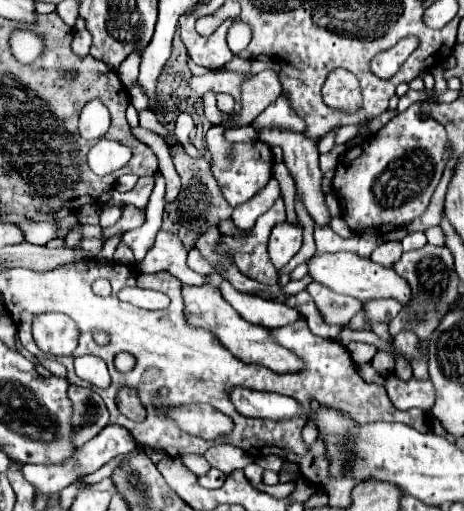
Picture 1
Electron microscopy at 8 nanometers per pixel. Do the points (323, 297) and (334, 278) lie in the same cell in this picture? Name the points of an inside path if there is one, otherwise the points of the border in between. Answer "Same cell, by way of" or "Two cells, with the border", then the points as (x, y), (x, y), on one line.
Two cells, with the border (313, 281), (329, 287), (333, 292), (356, 298), (364, 303)

